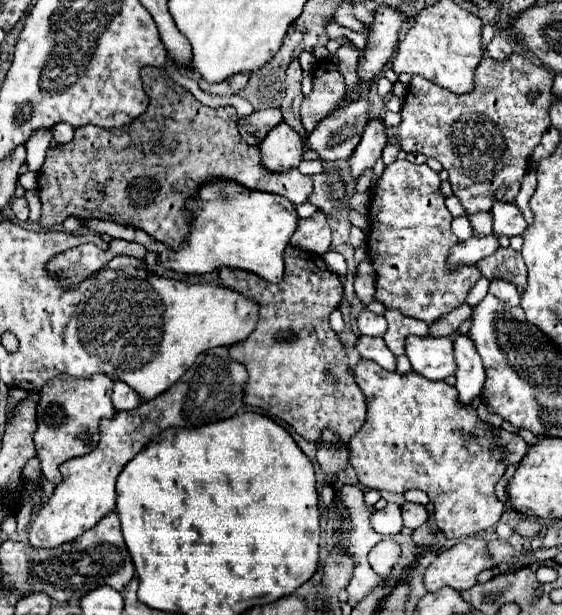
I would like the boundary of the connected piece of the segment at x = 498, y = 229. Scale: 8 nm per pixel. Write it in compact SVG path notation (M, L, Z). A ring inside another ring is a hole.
M499 202L491 210L493 216L493 234L497 236L523 236L527 222L519 208L513 202Z

